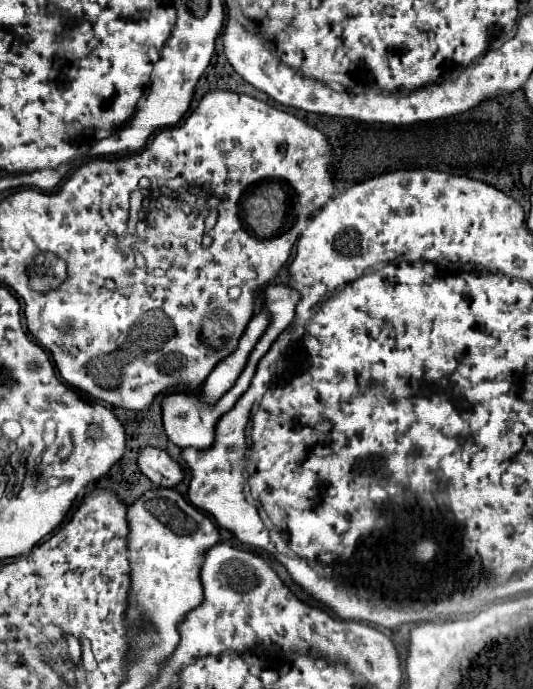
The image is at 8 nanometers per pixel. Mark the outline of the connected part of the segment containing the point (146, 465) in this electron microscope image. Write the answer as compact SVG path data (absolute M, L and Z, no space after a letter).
M146 447L138 455L140 471L156 485L156 487L176 487L184 481L184 469L162 449Z

